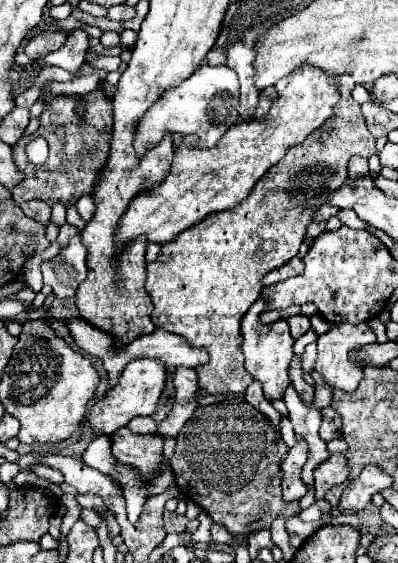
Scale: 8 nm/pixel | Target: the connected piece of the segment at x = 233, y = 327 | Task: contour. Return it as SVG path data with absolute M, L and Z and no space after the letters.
M341 75L341 83L339 83L339 85L341 85L341 87L339 87L339 89L341 89L341 101L339 101L339 107L335 107L335 115L331 115L331 119L327 119L327 123L323 123L323 127L319 127L319 131L313 131L303 143L291 147L291 149L285 153L285 157L283 157L275 167L271 167L271 169L263 175L263 179L259 179L259 183L255 183L255 187L249 191L247 199L243 199L243 203L235 205L233 209L227 209L225 215L223 215L223 211L211 213L211 215L207 215L201 223L197 223L195 227L189 227L189 229L181 231L171 243L163 243L163 245L161 245L161 253L159 253L159 257L155 259L155 263L147 263L147 281L145 281L145 289L147 289L147 293L149 293L151 301L153 301L153 307L155 307L151 319L153 319L153 323L155 323L157 327L161 327L161 329L165 329L165 331L169 331L169 333L179 333L179 335L183 335L193 347L201 347L201 349L207 349L207 351L209 351L209 361L207 361L205 365L199 365L199 367L197 367L199 389L205 391L205 393L209 393L209 395L217 395L217 393L243 393L243 391L247 389L247 385L253 381L253 377L249 375L249 371L247 371L245 365L243 365L241 331L239 331L239 329L241 329L241 317L247 313L247 309L251 307L251 303L261 295L261 289L263 289L261 277L263 277L265 273L269 273L269 271L281 267L283 263L287 263L291 257L295 257L295 255L299 253L299 247L301 247L301 243L303 243L303 239L305 239L305 229L307 229L307 225L309 225L309 221L311 221L313 211L317 211L317 207L325 203L327 191L335 191L335 187L339 187L339 183L343 183L343 179L347 177L347 161L349 161L349 157L351 157L351 155L369 157L369 155L375 153L375 137L371 135L371 131L369 131L367 125L365 125L365 117L363 117L363 113L361 113L361 105L351 97L351 91L353 91L353 87L355 87L353 77L351 77L351 75Z

